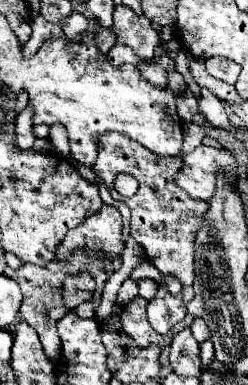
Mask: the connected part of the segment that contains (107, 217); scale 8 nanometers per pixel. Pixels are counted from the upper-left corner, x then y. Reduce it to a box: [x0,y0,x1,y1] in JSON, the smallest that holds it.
[57,205,123,259]

